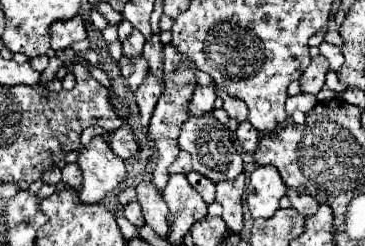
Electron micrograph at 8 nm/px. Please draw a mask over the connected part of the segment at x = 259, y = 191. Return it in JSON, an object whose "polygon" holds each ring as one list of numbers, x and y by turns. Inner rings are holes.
{"polygon":[[257,166,251,176,249,176,249,186,247,186,247,206,253,218,269,218,277,212,279,208,279,200,285,196,285,182,281,178,281,174,277,172,275,166]]}

